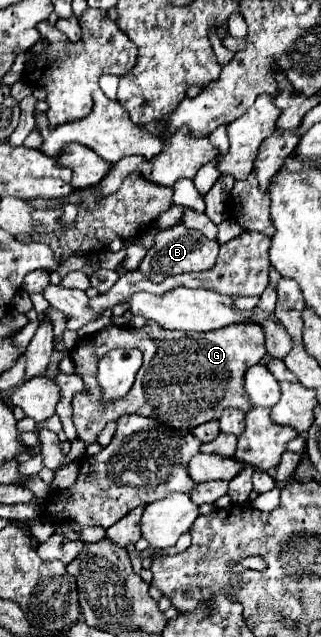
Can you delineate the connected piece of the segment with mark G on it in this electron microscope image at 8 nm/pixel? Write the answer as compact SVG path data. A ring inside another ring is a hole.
M148 321L142 329L112 325L94 335L88 335L80 339L70 353L76 371L82 375L88 389L86 393L76 393L72 401L72 421L76 425L78 439L86 445L96 443L98 433L110 421L116 421L126 413L156 419L174 429L192 431L206 421L218 419L224 407L238 407L248 411L252 405L242 387L244 369L256 365L264 355L264 333L256 323L234 323L208 333L180 333L160 327L156 321ZM114 347L140 349L144 363L126 401L116 401L108 409L100 409L96 403L96 363Z

